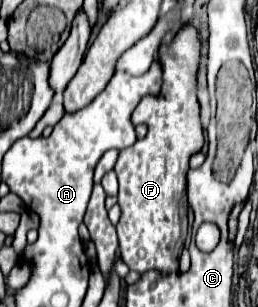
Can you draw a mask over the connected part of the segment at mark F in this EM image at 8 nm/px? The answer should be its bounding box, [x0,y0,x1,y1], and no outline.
[115,30,205,274]

